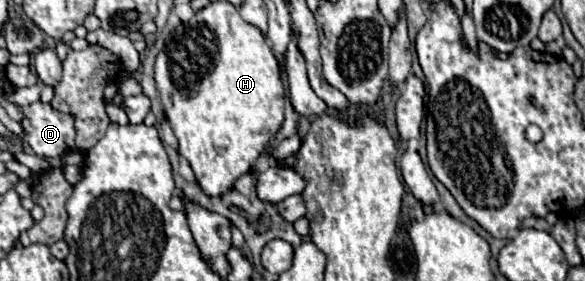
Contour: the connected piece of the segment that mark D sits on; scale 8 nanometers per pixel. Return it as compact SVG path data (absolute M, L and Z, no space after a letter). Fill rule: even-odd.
M30 103L26 107L18 107L24 115L22 119L22 141L30 145L30 149L38 157L46 159L62 159L68 151L74 151L74 115L62 113L54 109L50 103Z

